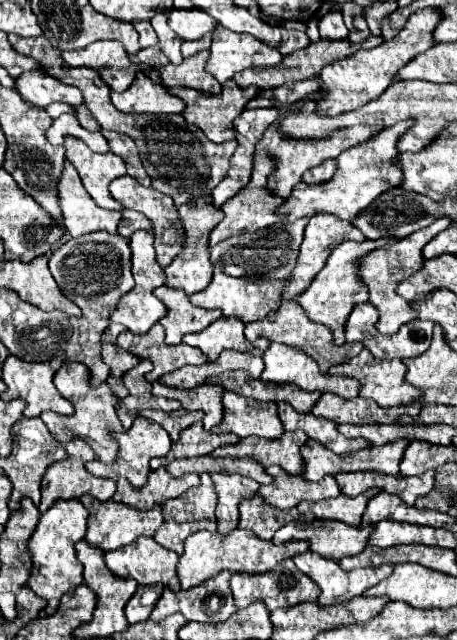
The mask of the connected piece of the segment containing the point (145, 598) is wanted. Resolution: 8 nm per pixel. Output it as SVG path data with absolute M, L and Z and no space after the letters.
M139 586L137 592L133 594L133 598L125 606L125 616L127 616L129 624L147 620L153 612L157 600L161 598L161 592L163 592L163 586L155 586L155 590L151 590L149 586L147 588Z

